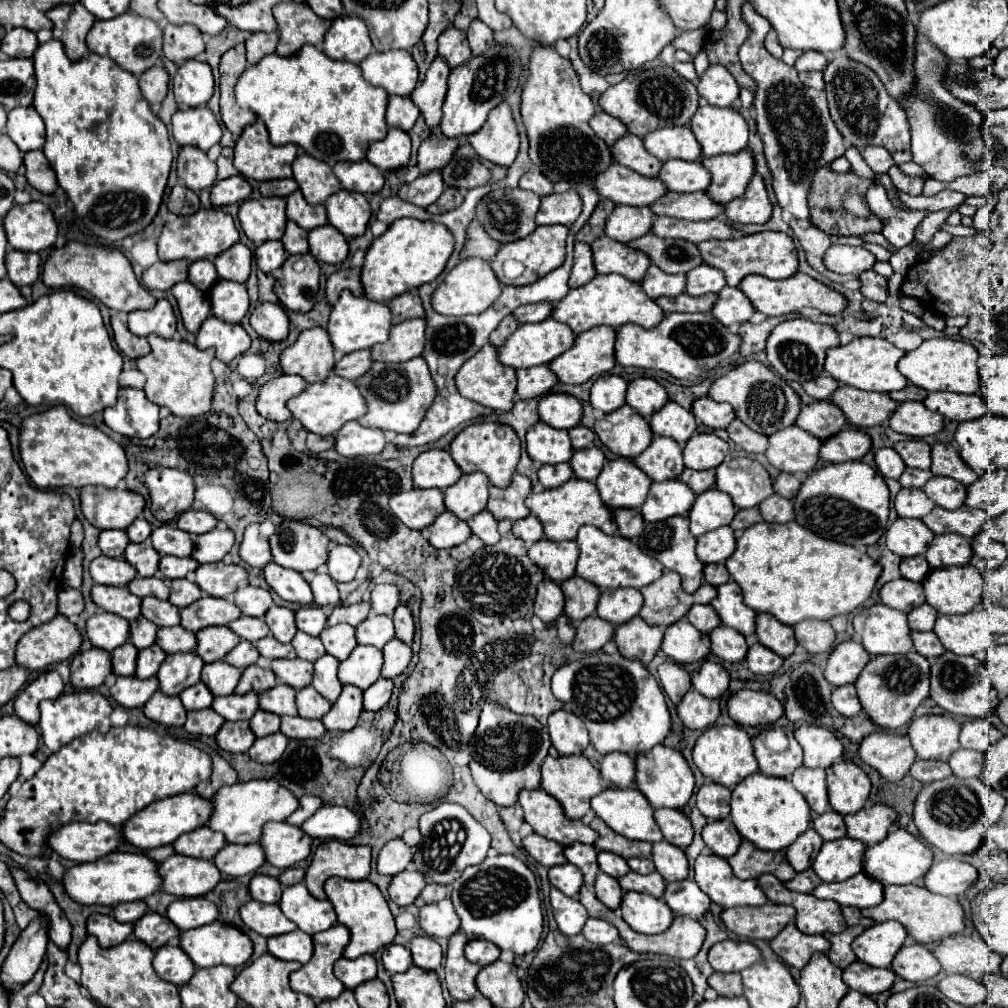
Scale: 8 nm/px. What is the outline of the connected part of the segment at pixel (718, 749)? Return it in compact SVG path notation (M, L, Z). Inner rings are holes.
M712 726L704 730L702 736L696 740L692 756L694 756L694 764L700 768L700 772L706 778L728 788L734 788L738 782L742 782L746 776L758 770L754 750L752 750L752 740L738 726Z

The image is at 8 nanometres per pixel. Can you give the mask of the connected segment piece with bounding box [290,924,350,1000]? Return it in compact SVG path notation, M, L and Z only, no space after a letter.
M334 924L322 934L314 934L314 954L308 964L290 974L290 986L314 1000L336 998L344 984L334 976L334 962L342 956L350 932L342 924Z

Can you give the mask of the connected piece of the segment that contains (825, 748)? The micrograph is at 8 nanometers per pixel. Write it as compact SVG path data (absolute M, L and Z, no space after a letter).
M800 726L794 738L804 750L804 764L808 768L830 768L842 756L840 740L822 726Z

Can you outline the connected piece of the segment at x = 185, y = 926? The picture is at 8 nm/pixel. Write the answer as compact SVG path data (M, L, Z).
M202 896L178 898L168 906L166 916L176 924L178 930L190 930L214 922L218 918L218 910L210 900Z

